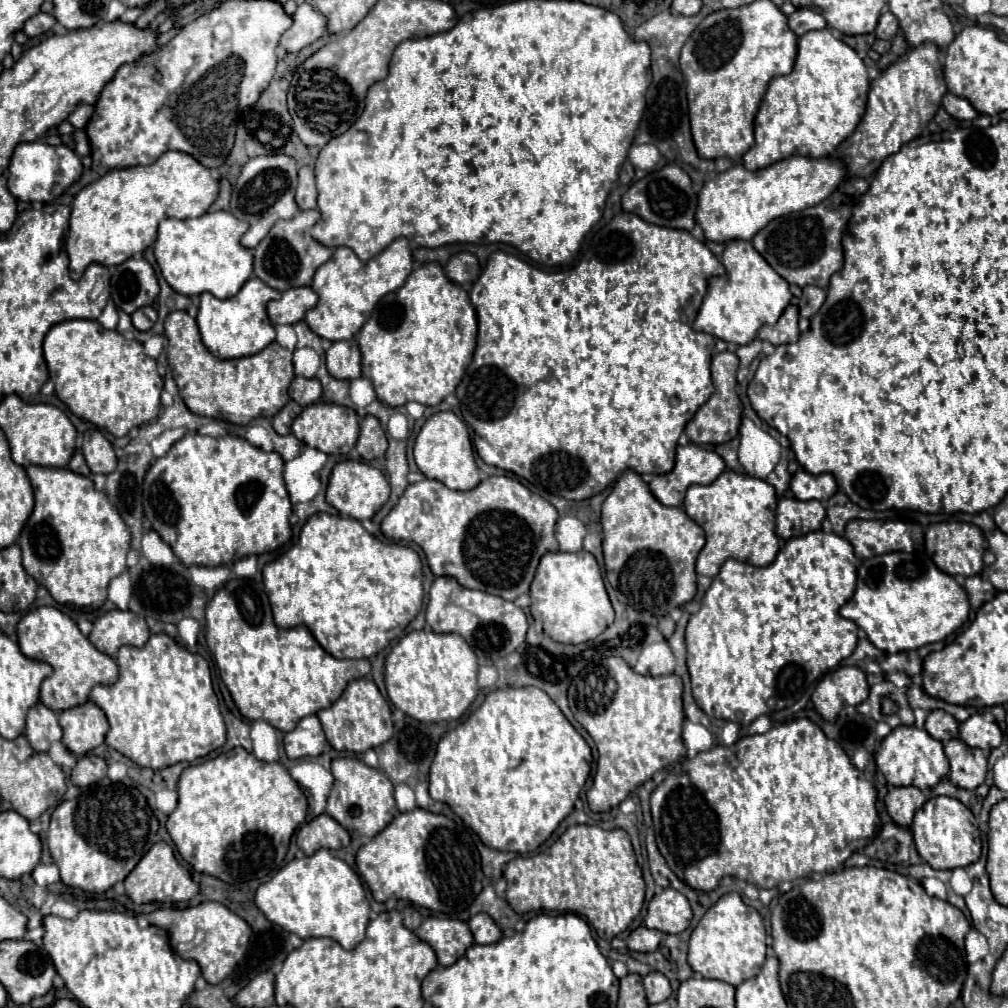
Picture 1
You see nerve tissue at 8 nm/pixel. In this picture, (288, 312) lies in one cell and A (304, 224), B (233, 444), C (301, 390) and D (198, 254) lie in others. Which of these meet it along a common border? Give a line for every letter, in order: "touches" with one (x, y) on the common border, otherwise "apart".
A: touches (296, 287)
B: apart
C: apart
D: apart

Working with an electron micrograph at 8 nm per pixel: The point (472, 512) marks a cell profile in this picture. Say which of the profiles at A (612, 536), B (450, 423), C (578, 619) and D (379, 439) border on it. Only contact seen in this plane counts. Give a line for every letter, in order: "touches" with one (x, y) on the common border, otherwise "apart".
A: apart
B: touches (449, 487)
C: touches (540, 559)
D: apart

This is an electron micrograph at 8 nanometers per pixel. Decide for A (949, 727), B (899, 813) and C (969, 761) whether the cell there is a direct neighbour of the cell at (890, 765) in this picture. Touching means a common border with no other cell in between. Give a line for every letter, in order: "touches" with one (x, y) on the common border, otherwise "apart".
A: touches (933, 736)
B: touches (909, 785)
C: touches (947, 760)

